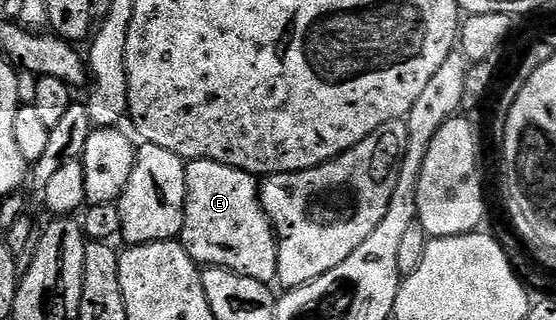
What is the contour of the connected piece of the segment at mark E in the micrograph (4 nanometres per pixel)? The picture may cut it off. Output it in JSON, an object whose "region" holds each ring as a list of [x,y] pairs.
{"region":[[[193,160],[185,170],[185,214],[183,228],[177,237],[189,258],[200,266],[208,268],[224,268],[230,272],[241,274],[245,278],[257,278],[257,282],[270,285],[277,277],[279,261],[279,241],[270,218],[259,201],[260,181],[245,170],[237,170],[233,166],[225,166],[212,160]]]}

